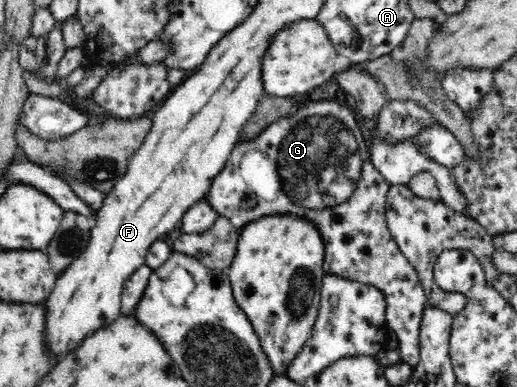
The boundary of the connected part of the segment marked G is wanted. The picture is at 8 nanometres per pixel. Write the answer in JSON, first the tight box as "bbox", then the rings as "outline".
{"bbox":[203,95,427,367],"outline":[[[342,95],[333,101],[310,101],[300,105],[288,117],[269,124],[258,136],[234,143],[228,160],[214,177],[203,200],[218,216],[227,218],[241,229],[249,222],[263,216],[294,215],[316,226],[326,252],[323,271],[338,274],[349,280],[377,286],[387,301],[386,321],[396,335],[401,352],[401,362],[414,367],[420,360],[419,333],[427,297],[420,278],[408,259],[402,254],[386,223],[388,182],[370,160],[368,142],[362,136],[354,113],[348,109]]]}

